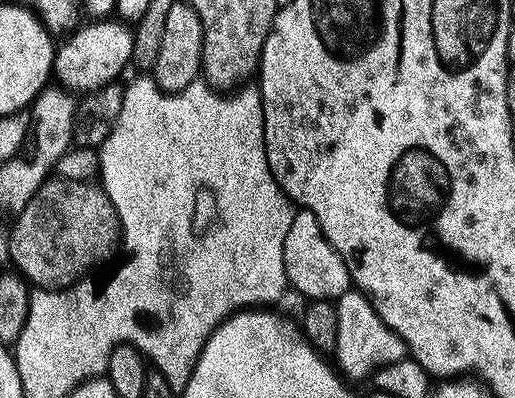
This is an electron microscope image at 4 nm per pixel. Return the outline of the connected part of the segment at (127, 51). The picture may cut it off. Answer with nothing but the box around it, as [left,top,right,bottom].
[54,18,134,94]

